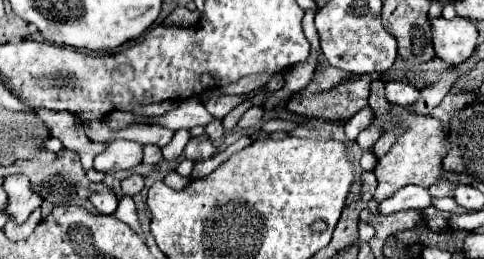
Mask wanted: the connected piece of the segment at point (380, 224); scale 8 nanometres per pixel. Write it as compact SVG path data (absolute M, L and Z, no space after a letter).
M364 209L360 213L362 221L368 221L368 223L374 225L378 237L388 237L388 235L394 235L398 231L410 229L410 227L416 225L416 221L420 217L422 217L420 211L398 211L398 213L392 213L392 215L370 215L370 211Z

